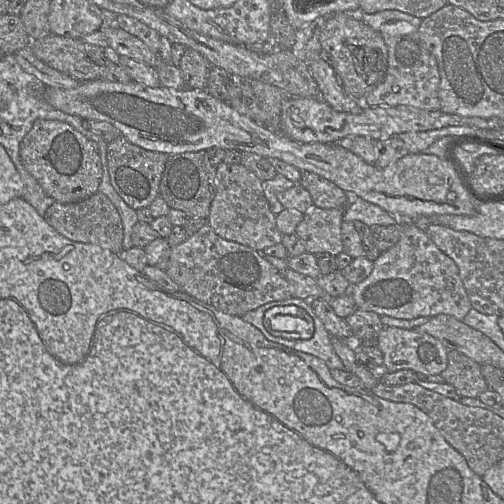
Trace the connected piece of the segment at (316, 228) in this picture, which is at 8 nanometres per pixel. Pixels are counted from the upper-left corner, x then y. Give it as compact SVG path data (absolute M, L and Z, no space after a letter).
M314 206L304 214L294 233L302 240L307 252L337 256L343 251L341 224L344 210Z

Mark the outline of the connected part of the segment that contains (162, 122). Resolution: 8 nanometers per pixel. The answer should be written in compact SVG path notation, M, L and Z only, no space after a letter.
M94 79L80 81L77 87L71 89L46 87L45 100L55 109L83 120L109 122L130 143L146 150L175 155L222 148L277 158L301 172L312 172L326 178L351 197L360 197L378 205L398 216L400 221L412 221L423 227L436 215L471 216L477 212L477 203L470 198L452 164L446 159L433 154L408 153L380 168L366 163L339 143L294 141L240 114L205 89L152 88L134 81L120 83Z

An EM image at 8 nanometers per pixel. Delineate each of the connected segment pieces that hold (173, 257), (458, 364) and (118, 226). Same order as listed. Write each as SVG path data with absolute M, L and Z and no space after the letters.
M208 223L184 242L169 249L168 266L165 272L180 286L180 292L185 292L197 300L231 315L242 316L268 302L292 297L288 281L259 251L220 237Z
M448 350L447 368L440 374L461 397L476 398L486 391L488 384L481 373L481 365L456 350Z
M101 192L78 202L55 201L46 211L44 218L57 232L70 240L96 244L114 253L123 250L124 229L121 216L111 200Z

